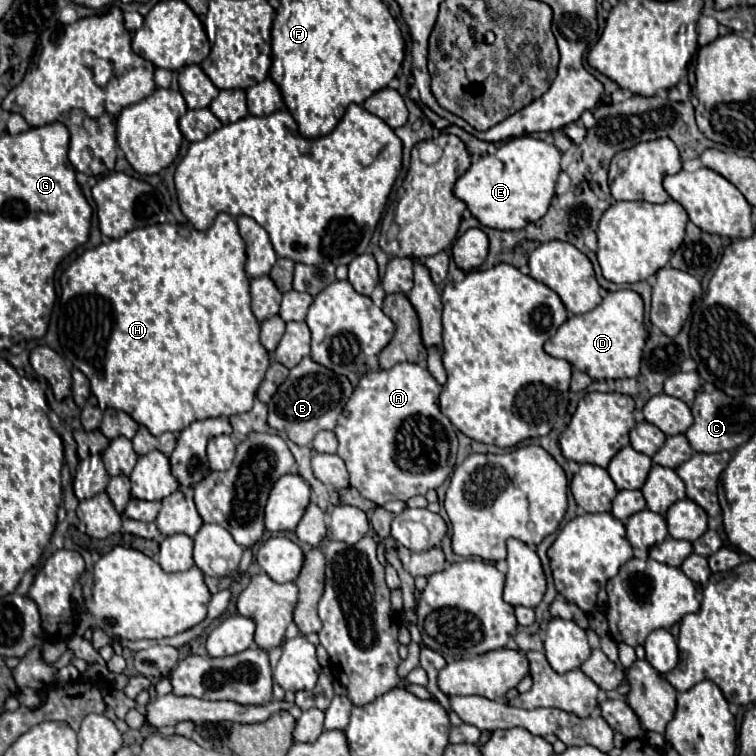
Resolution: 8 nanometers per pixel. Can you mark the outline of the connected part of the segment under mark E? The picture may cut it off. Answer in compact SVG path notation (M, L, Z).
M534 137L510 139L494 153L472 163L456 181L454 195L466 203L468 211L484 227L500 231L524 229L526 223L538 221L548 211L560 173L560 157L562 153L546 141Z

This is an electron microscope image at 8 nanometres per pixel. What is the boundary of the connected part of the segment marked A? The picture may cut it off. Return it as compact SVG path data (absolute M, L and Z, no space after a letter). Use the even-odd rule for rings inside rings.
M400 363L386 371L366 373L360 379L338 417L334 433L338 437L338 457L346 463L350 473L350 487L358 489L362 497L376 505L386 505L394 499L408 501L414 495L426 495L430 489L440 487L452 473L458 439L454 425L438 409L440 391L442 385L434 381L428 369L422 369L416 363Z

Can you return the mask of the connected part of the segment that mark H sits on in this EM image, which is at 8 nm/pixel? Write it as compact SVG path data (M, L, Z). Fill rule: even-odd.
M218 213L214 223L206 231L196 231L190 225L150 225L142 229L132 229L120 239L112 239L108 243L100 243L94 249L84 251L62 275L60 275L60 307L62 307L62 317L58 321L58 335L60 335L60 345L64 351L64 357L72 363L72 367L80 369L90 385L92 393L98 399L98 405L102 411L106 409L118 409L128 413L136 423L144 425L154 437L172 431L180 433L184 427L188 427L196 419L210 419L210 417L232 417L240 415L252 409L258 385L264 379L264 373L268 369L270 357L266 349L260 345L260 325L256 317L250 311L250 279L244 273L244 241L238 233L236 219L230 217L228 213Z

